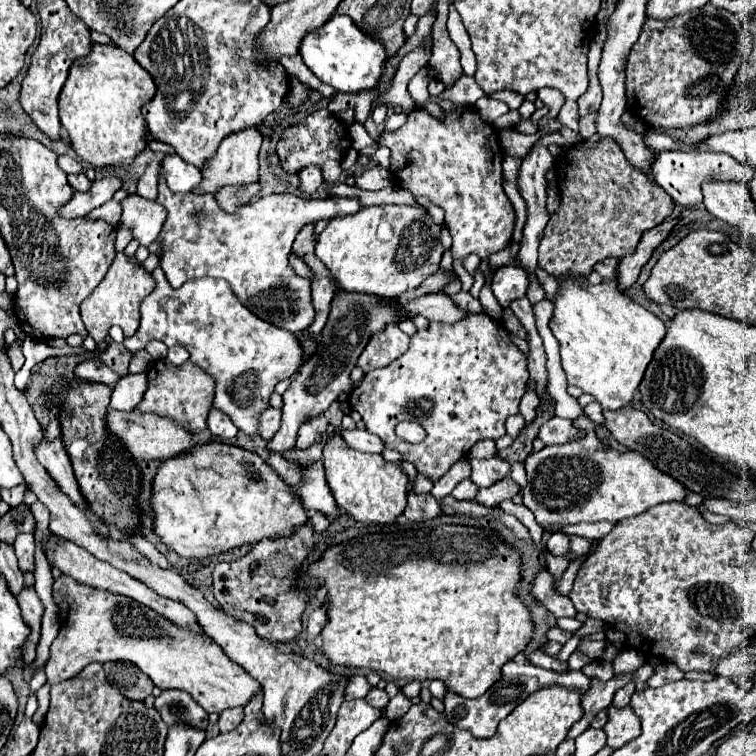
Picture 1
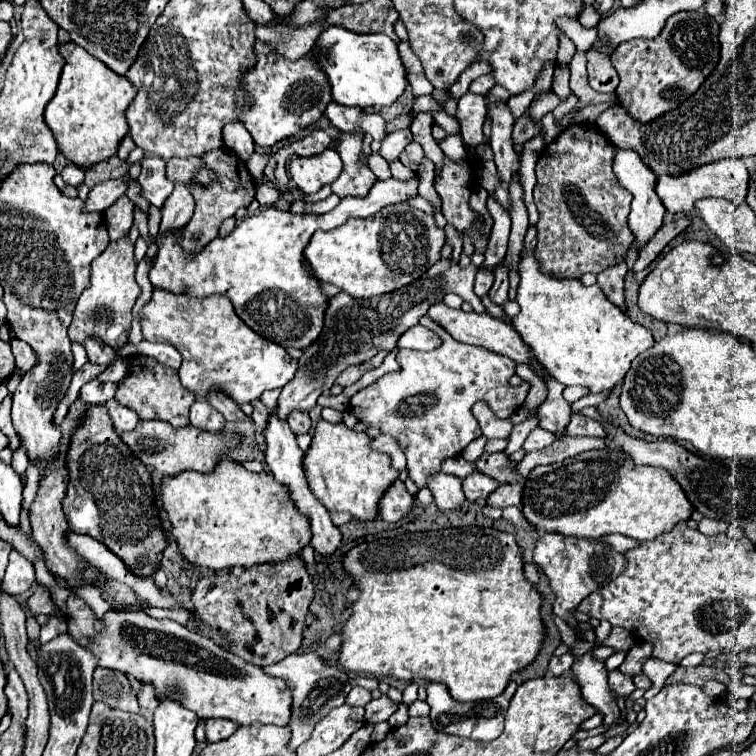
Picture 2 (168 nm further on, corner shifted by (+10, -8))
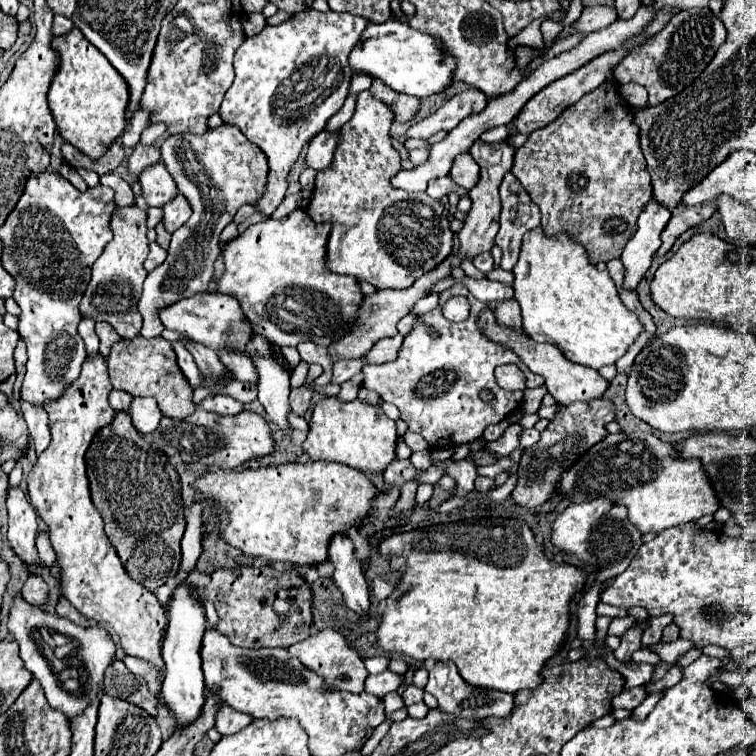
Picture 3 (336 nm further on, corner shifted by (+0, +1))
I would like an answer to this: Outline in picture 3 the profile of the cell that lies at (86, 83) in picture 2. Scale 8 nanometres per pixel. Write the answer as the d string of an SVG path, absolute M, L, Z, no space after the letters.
M78 27L66 35L52 39L54 51L60 55L60 69L52 77L48 89L48 107L64 141L78 147L92 159L106 153L110 143L122 135L126 127L126 107L128 107L128 85L120 73L106 61L94 45L90 45Z

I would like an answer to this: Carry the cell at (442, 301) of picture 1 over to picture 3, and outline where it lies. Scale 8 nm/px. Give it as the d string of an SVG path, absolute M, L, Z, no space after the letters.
M484 309L480 319L478 319L478 325L484 329L484 333L494 339L496 343L502 343L502 345L508 345L510 349L514 349L520 359L528 365L530 371L542 375L546 379L546 389L548 393L558 401L558 403L574 403L574 401L592 401L592 399L598 399L604 395L604 391L608 389L608 381L604 377L598 375L598 371L594 369L586 369L584 365L578 365L578 363L572 363L568 361L560 351L558 347L554 345L548 345L548 343L534 343L534 339L526 337L524 333L518 333L514 329L504 329L500 325L496 325L494 321L494 313L490 309Z

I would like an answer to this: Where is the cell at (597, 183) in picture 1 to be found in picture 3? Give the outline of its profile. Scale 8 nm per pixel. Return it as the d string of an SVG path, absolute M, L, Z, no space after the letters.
M604 81L598 89L584 95L582 101L568 107L556 121L530 133L528 141L516 151L512 173L540 207L544 233L568 233L586 247L590 263L594 265L620 257L626 241L636 233L636 219L638 213L642 213L642 205L652 199L650 173L646 171L646 161L640 151L638 131L634 107L622 99L620 85Z

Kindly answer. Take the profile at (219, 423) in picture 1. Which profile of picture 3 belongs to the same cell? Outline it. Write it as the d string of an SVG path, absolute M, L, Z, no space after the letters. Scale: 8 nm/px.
M210 395L206 397L200 407L204 411L210 411L210 413L216 413L216 415L238 415L244 405L232 397L226 397L226 395Z

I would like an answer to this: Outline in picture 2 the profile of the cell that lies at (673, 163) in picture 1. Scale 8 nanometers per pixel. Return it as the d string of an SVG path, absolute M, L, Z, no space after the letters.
M736 158L712 162L708 166L700 166L696 170L690 170L688 174L680 174L680 176L660 176L656 180L656 194L660 196L662 204L666 206L666 210L670 214L690 212L696 200L710 198L710 196L728 198L734 204L742 204L746 198L746 190L748 190L748 170L746 170L744 162L736 160Z

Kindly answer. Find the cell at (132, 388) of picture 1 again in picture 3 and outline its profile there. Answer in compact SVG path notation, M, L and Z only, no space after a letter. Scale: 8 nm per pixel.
M134 397L130 417L132 417L134 427L142 435L150 435L150 433L154 433L154 429L158 429L162 413L152 397Z

